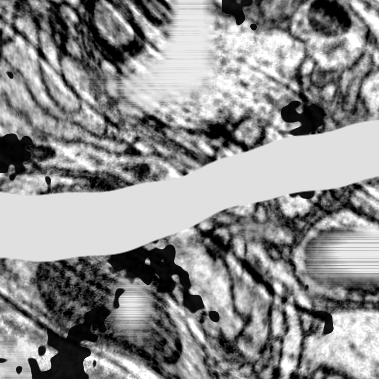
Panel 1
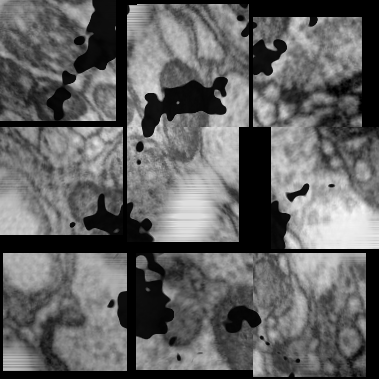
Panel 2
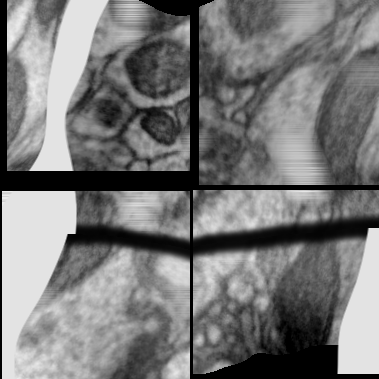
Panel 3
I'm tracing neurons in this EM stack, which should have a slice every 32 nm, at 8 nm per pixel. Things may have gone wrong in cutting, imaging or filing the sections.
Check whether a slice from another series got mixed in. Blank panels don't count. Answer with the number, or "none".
1

